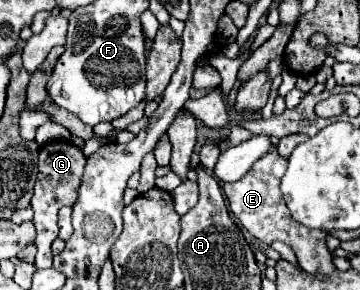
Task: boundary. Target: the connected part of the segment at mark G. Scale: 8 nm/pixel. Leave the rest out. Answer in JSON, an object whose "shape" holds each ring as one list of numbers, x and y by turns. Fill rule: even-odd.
{"shape":[[54,141,48,143,40,149,40,163,38,163,38,181,34,187,34,197,32,197,32,209,34,209,34,225,36,225,36,267,38,269,48,269,52,267,52,241,58,237,58,209,62,205,72,205,78,195,78,185,80,177,84,173,86,157,80,153,72,143,64,141]]}

